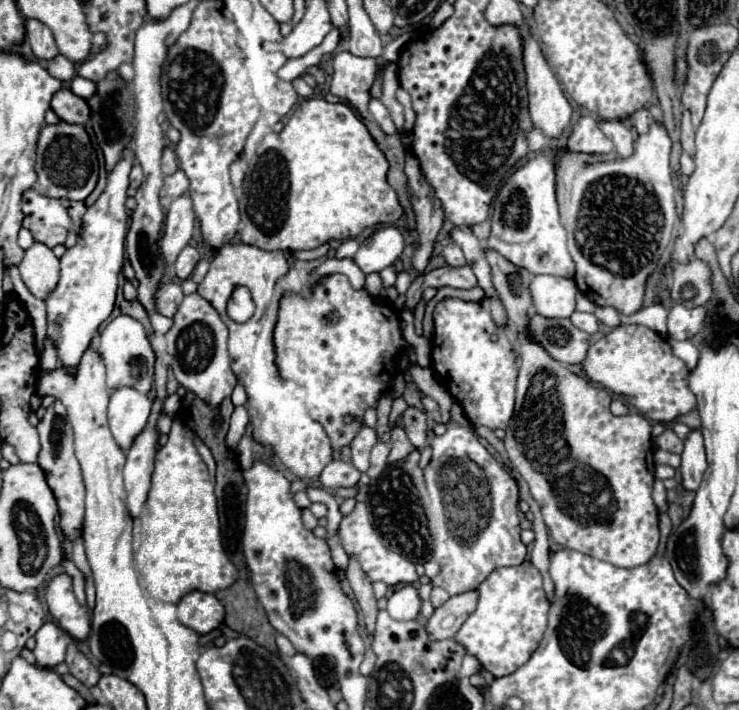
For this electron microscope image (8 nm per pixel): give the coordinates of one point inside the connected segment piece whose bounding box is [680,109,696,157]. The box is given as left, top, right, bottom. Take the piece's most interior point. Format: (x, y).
(687, 139)

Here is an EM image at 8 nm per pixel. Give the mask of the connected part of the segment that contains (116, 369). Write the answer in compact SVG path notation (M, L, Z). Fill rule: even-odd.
M118 315L96 337L94 347L98 349L98 353L102 355L102 359L106 363L106 371L108 371L106 383L110 389L134 387L142 393L150 391L150 387L154 383L154 351L150 347L144 327L136 319L132 319L128 315Z

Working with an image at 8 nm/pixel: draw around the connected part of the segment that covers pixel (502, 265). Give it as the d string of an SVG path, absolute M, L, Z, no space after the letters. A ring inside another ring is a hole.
M486 251L492 267L492 281L508 319L518 329L520 341L520 373L516 383L516 411L506 429L504 445L512 465L526 479L532 497L542 507L542 517L556 545L586 553L616 567L638 567L654 557L658 547L658 509L652 501L654 457L652 457L652 425L640 413L614 417L608 409L612 397L588 379L576 375L568 365L552 359L546 349L530 337L528 323L536 315L530 297L532 273L506 261L500 253Z

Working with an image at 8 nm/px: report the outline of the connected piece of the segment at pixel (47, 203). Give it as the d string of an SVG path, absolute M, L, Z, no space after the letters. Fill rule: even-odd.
M28 189L22 195L22 227L26 227L36 241L50 249L62 245L72 227L68 205L64 205L64 201L70 200L46 197L34 189Z

